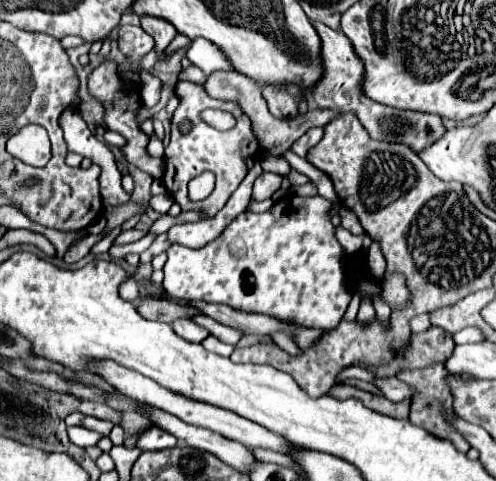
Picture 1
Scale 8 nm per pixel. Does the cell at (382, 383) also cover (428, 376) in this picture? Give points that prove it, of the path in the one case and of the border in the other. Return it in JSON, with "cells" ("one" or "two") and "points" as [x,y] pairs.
{"cells":"two","points":[[397,376],[401,381],[404,381],[405,383],[407,383],[407,385],[410,385],[413,388],[414,395],[412,398]]}

